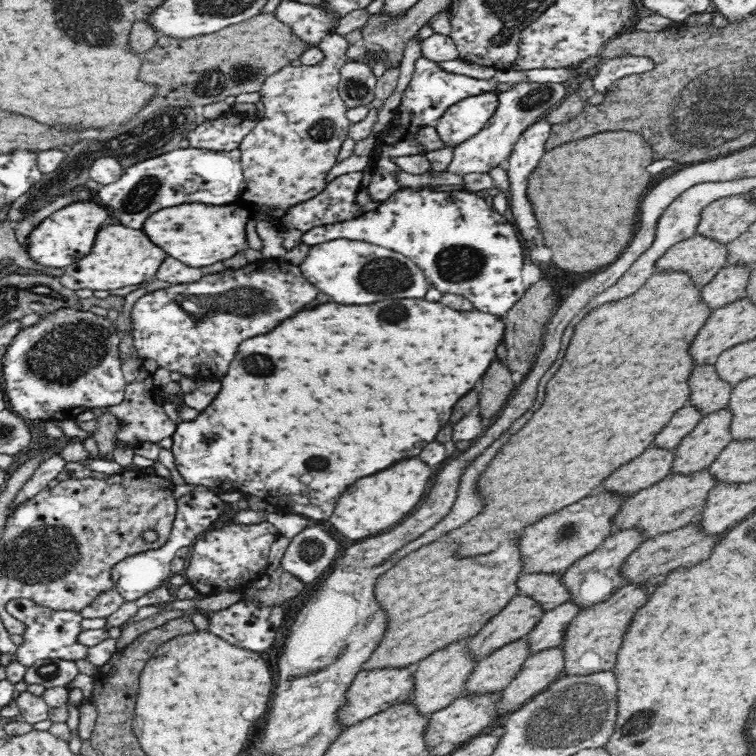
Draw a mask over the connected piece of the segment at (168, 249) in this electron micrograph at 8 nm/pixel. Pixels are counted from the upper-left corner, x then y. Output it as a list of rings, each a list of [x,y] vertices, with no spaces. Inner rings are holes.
[[[240,202],[222,206],[184,203],[152,212],[144,220],[141,230],[167,256],[172,256],[186,266],[201,268],[244,251],[248,224],[251,224],[250,216],[250,208]]]

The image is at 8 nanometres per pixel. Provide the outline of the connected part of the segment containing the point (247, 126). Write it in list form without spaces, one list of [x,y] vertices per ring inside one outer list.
[[[227,112],[217,120],[196,125],[189,132],[190,147],[212,152],[232,151],[259,122],[257,114]]]

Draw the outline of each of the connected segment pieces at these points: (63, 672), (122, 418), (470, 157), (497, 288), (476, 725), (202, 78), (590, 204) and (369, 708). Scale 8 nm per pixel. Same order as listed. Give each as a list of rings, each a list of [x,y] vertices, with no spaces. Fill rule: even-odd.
[[[46,658],[36,660],[33,666],[28,667],[23,679],[28,684],[41,684],[44,688],[54,688],[54,686],[66,686],[78,676],[78,673],[78,666],[72,660]]]
[[[121,354],[120,366],[127,382],[124,401],[105,409],[110,411],[120,424],[115,433],[114,444],[128,446],[141,442],[160,443],[164,438],[172,436],[177,424],[166,417],[162,409],[162,397],[153,382],[153,373],[143,367],[143,358],[136,354]]]
[[[514,82],[511,89],[498,92],[498,109],[486,122],[485,128],[460,146],[453,148],[453,157],[446,168],[451,174],[488,173],[492,166],[505,163],[518,138],[537,119],[544,116],[555,103],[564,101],[564,83]]]
[[[420,186],[416,189],[399,188],[379,203],[372,211],[361,213],[354,220],[316,226],[303,232],[300,244],[312,247],[330,240],[346,238],[368,242],[382,248],[388,248],[408,257],[418,268],[422,269],[430,287],[436,288],[442,294],[452,293],[467,298],[480,312],[503,318],[516,304],[524,293],[522,283],[522,268],[526,250],[518,238],[517,227],[512,225],[504,216],[488,206],[485,199],[476,193],[465,189],[439,191],[435,187]]]
[[[482,693],[475,697],[458,697],[454,699],[446,708],[433,712],[429,716],[429,724],[425,729],[424,743],[428,753],[433,754],[434,749],[439,744],[450,742],[450,744],[461,745],[469,741],[472,737],[479,735],[484,728],[496,716],[496,702],[500,700],[498,693]]]
[[[260,13],[221,31],[186,40],[162,35],[144,54],[138,74],[142,82],[156,87],[156,92],[146,102],[145,111],[170,107],[200,110],[206,104],[224,100],[226,96],[259,92],[267,76],[290,65],[308,47],[272,13]]]
[[[600,132],[584,140],[574,140],[546,152],[538,168],[528,180],[528,200],[540,224],[544,244],[554,252],[552,262],[570,272],[590,272],[606,266],[618,258],[634,236],[638,206],[642,192],[648,188],[650,174],[646,166],[652,164],[652,150],[638,132]]]
[[[413,667],[411,668],[384,668],[374,670],[361,670],[350,686],[346,688],[346,702],[336,710],[336,719],[339,726],[350,727],[363,719],[369,719],[379,712],[390,708],[400,702],[407,702],[414,692],[414,679],[412,679]]]

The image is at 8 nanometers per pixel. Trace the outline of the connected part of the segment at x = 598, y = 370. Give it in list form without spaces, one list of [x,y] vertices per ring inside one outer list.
[[[668,271],[665,273],[656,273],[646,280],[638,292],[634,292],[634,296],[628,296],[624,300],[618,300],[618,302],[612,302],[612,304],[602,304],[598,308],[594,308],[574,330],[574,336],[570,340],[570,346],[566,348],[566,358],[562,362],[562,368],[558,370],[558,374],[548,382],[548,388],[546,388],[546,396],[544,396],[544,402],[540,406],[540,410],[534,412],[534,416],[524,424],[522,430],[516,432],[516,436],[510,436],[510,440],[506,442],[506,446],[502,446],[496,456],[490,460],[490,464],[486,464],[484,472],[478,474],[476,478],[476,484],[474,489],[478,493],[478,497],[482,499],[482,510],[478,512],[477,518],[486,526],[486,528],[494,528],[494,526],[500,526],[504,530],[510,530],[510,532],[516,532],[516,530],[522,530],[524,526],[530,526],[534,522],[542,520],[542,516],[548,516],[550,512],[558,512],[560,508],[568,506],[568,504],[574,504],[578,500],[582,500],[584,496],[588,496],[606,476],[610,476],[610,472],[614,472],[614,468],[620,468],[622,464],[634,460],[636,456],[640,456],[648,446],[650,442],[656,438],[656,434],[668,424],[668,420],[674,416],[676,410],[688,406],[688,398],[690,398],[690,388],[688,388],[688,378],[690,378],[690,372],[694,368],[694,362],[688,354],[688,348],[690,348],[690,342],[694,340],[694,336],[698,334],[698,330],[704,326],[706,318],[710,316],[710,309],[708,305],[704,304],[704,301],[700,299],[700,288],[694,287],[692,279],[688,273],[680,271]]]

